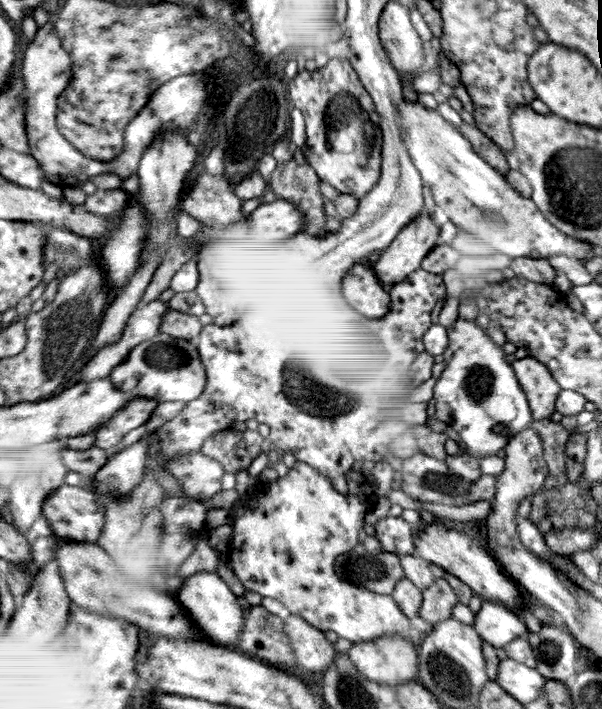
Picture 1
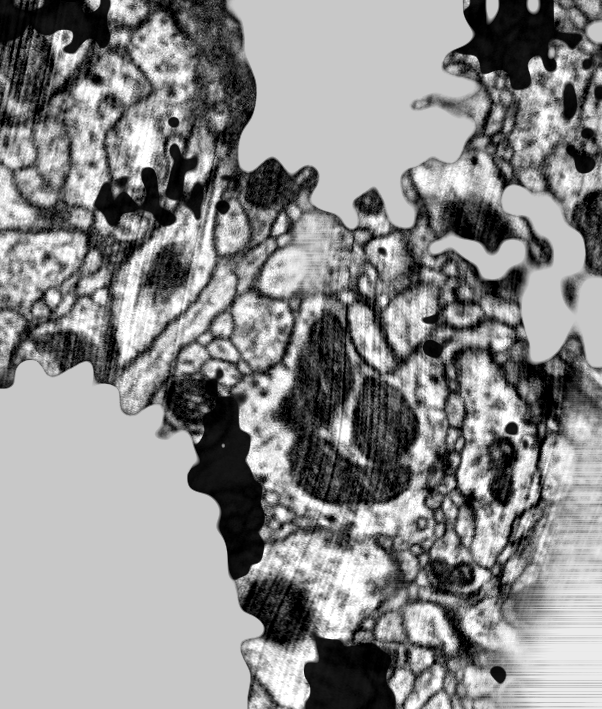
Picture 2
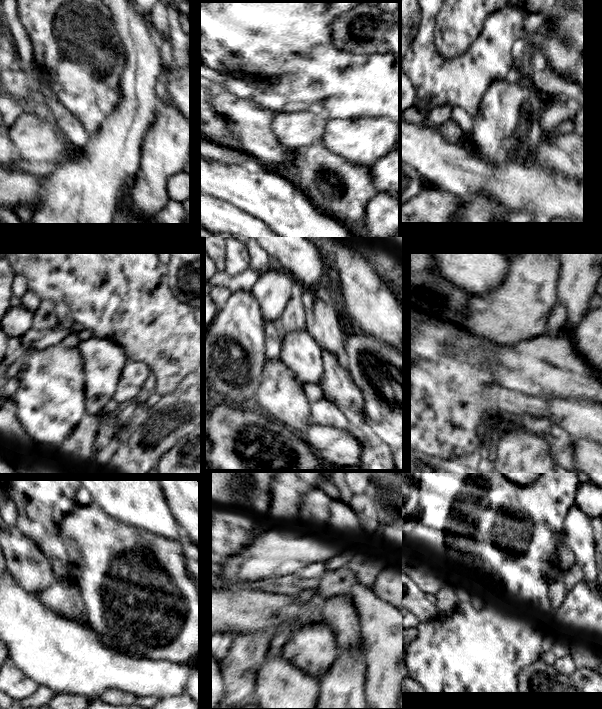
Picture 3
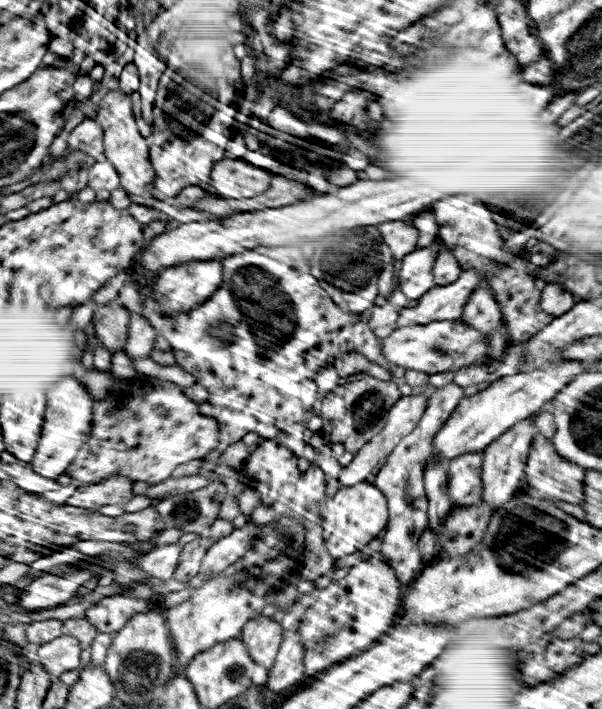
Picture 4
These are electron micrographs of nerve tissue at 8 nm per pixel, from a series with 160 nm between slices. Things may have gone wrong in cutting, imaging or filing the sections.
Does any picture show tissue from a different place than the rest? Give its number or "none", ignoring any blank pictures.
none

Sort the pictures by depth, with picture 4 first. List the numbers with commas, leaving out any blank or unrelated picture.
4, 3, 1, 2

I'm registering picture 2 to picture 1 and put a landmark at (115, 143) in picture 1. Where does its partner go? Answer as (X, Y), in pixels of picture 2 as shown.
(162, 166)

